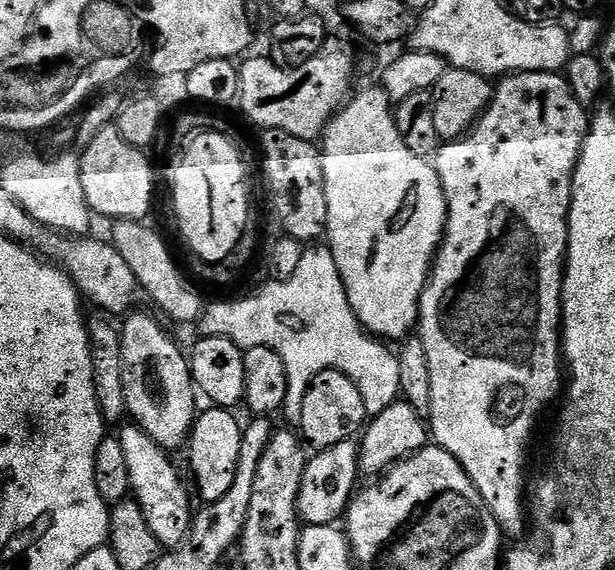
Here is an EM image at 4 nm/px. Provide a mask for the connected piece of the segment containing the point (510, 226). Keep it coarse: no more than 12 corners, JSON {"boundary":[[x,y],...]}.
{"boundary":[[509,73],[432,165],[428,426],[527,533],[590,128]]}

